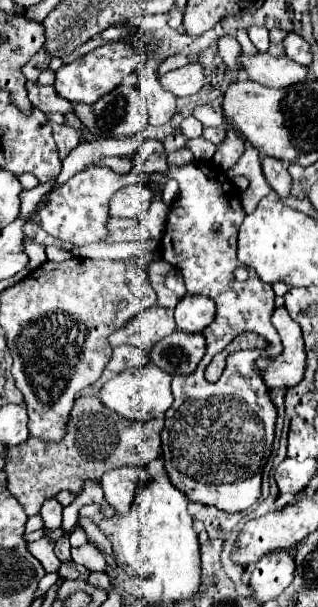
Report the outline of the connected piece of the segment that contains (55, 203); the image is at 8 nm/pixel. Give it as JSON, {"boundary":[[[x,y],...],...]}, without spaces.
{"boundary":[[[91,167],[77,175],[73,175],[63,187],[51,193],[51,201],[39,211],[39,221],[47,233],[53,237],[73,243],[73,245],[87,245],[103,241],[107,235],[107,201],[113,197],[115,191],[119,191],[125,185],[139,183],[145,175],[119,175],[107,167]]]}

